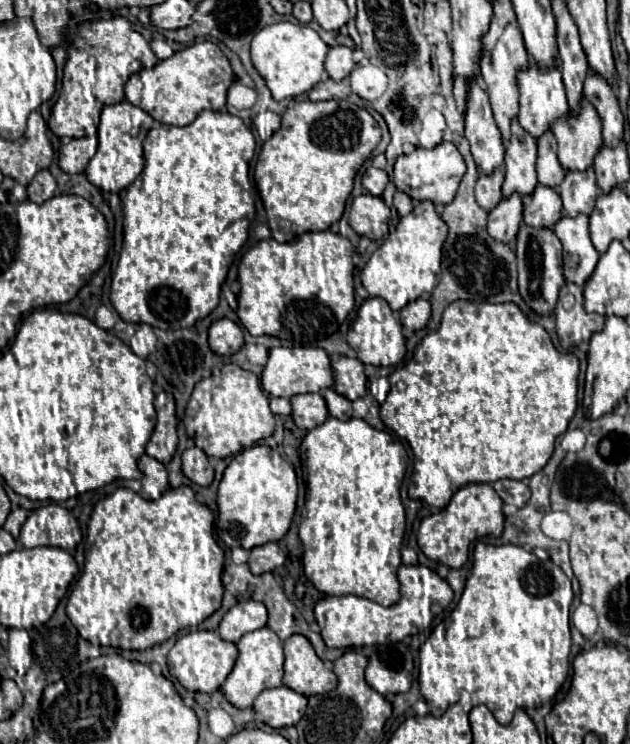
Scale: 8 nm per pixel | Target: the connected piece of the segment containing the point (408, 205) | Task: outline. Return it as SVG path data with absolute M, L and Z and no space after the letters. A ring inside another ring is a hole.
M396 191L396 195L394 195L394 207L396 207L396 211L398 211L400 217L408 215L414 209L414 205L416 205L416 201L412 197L408 197L402 191Z

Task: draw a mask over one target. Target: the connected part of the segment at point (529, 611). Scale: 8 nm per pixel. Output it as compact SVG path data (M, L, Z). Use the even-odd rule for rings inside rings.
M478 541L474 547L472 575L456 609L442 619L426 643L420 647L420 693L430 713L442 717L444 711L460 703L468 713L476 705L486 705L502 725L512 721L516 709L534 709L550 701L569 677L572 646L570 605L574 593L570 579L550 559L540 561L532 551L518 545L490 545Z

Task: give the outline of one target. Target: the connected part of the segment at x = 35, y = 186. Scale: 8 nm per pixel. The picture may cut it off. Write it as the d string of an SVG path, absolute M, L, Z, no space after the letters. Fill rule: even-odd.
M38 171L28 185L28 199L32 203L44 203L46 199L52 199L54 193L56 193L56 179L50 175L50 171Z

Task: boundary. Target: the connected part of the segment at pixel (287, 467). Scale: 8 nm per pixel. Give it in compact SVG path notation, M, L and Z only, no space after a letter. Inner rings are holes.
M254 445L240 451L226 467L218 487L216 531L228 547L252 549L270 541L280 541L296 511L296 473L292 465L272 447Z

